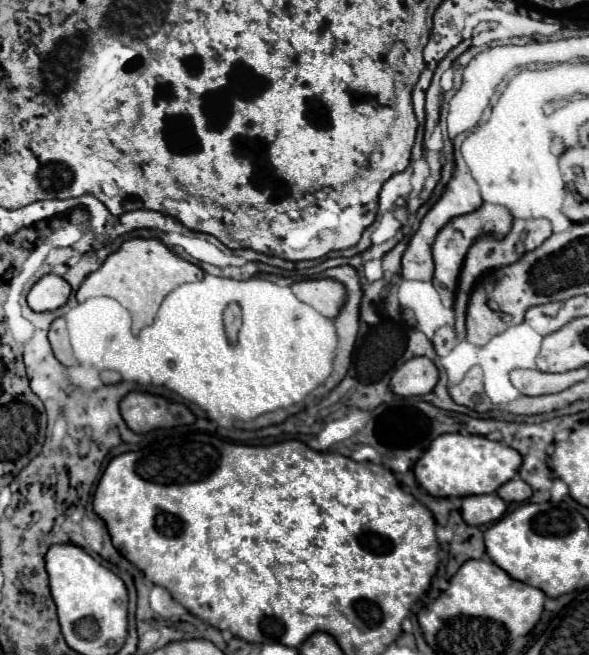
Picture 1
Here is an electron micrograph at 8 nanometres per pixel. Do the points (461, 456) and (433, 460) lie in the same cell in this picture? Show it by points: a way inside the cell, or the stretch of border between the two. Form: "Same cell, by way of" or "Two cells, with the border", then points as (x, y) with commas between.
Same cell, by way of (447, 457)

